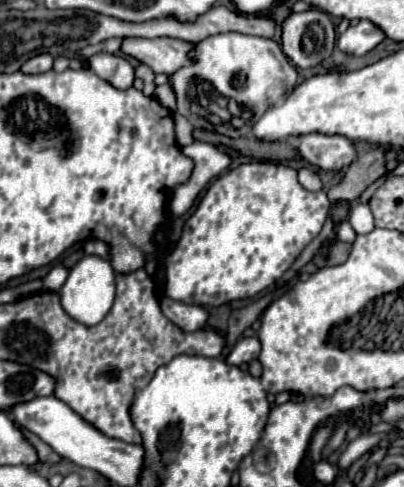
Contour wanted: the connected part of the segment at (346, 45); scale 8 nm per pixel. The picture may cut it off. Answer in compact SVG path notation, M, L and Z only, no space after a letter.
M358 21L356 25L350 25L338 37L336 45L346 55L362 57L362 55L370 53L372 49L376 49L384 39L386 39L386 35L384 35L384 31L380 27L376 27L370 21Z

